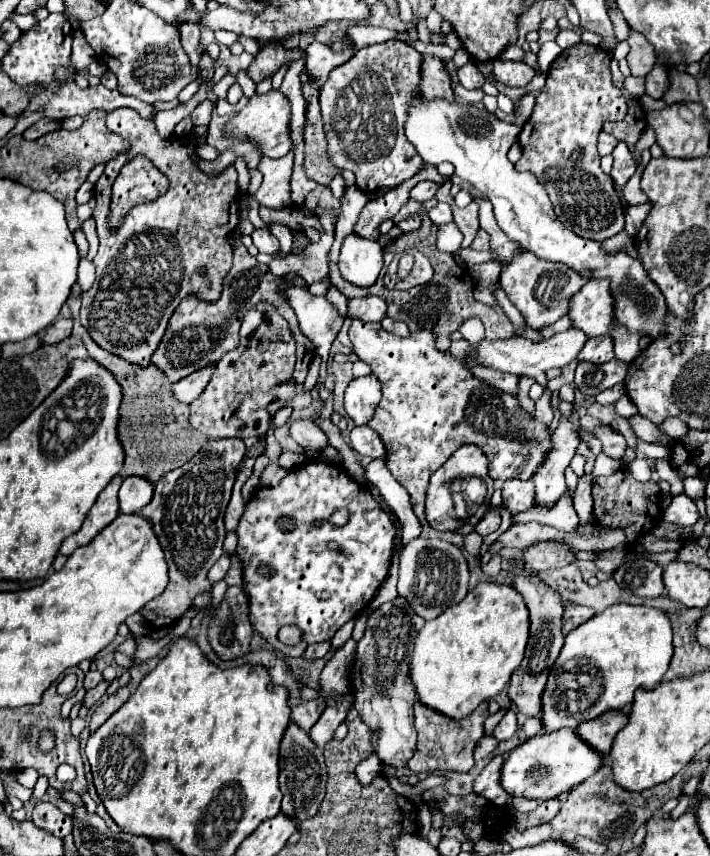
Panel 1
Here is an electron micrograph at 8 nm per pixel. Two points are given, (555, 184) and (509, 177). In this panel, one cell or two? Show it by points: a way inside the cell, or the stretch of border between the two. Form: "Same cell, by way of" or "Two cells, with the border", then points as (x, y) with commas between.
Two cells, with the border (515, 165), (516, 171), (534, 174), (541, 181), (541, 184), (544, 184), (557, 218), (564, 224), (564, 227), (567, 227), (577, 235)

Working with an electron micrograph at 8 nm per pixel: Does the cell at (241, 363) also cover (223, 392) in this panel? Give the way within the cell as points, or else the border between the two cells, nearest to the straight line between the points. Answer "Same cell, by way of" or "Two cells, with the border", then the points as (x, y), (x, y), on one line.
Same cell, by way of (228, 377)

